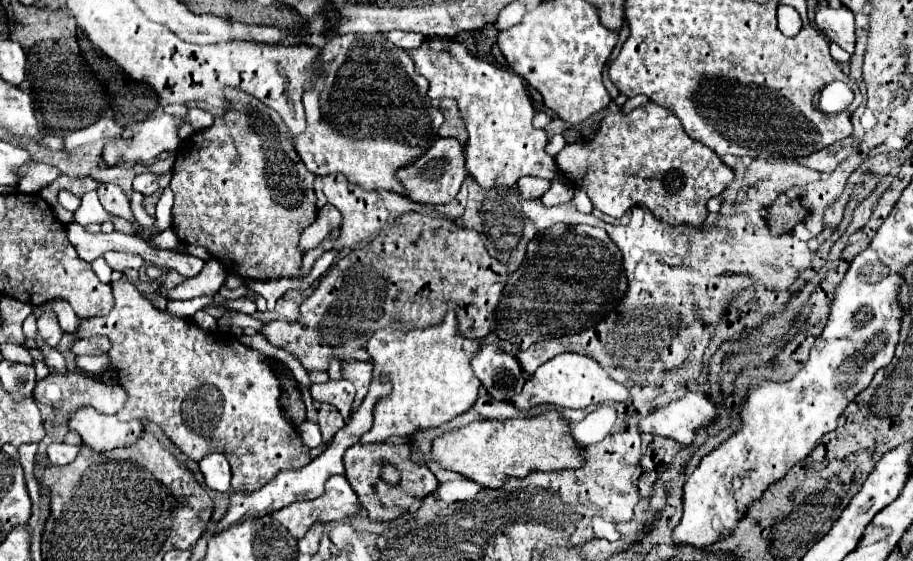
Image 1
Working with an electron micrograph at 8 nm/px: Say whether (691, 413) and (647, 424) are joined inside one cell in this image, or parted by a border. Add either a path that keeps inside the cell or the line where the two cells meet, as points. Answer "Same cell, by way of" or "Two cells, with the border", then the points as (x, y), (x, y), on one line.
Same cell, by way of (647, 423)

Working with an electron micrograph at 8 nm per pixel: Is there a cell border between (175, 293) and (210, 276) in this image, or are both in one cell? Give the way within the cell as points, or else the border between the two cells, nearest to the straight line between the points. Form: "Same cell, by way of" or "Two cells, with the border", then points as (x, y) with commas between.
Same cell, by way of (195, 291)

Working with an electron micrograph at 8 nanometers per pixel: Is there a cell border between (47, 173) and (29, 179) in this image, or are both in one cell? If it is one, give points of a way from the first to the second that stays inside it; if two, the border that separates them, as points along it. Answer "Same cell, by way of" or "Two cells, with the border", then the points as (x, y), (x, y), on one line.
Same cell, by way of (37, 178)

